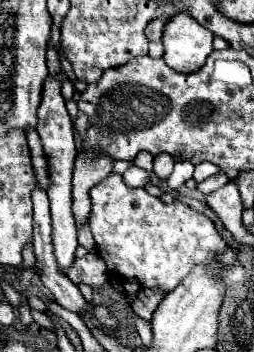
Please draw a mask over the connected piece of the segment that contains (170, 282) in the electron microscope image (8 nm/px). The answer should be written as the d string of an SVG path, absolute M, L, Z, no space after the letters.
M110 173L94 185L90 189L90 201L90 229L96 241L96 253L106 261L108 271L122 279L134 279L142 287L160 287L168 293L194 265L206 265L210 257L224 253L228 247L206 215L180 201L164 205L144 189L130 189L124 185L122 175Z

